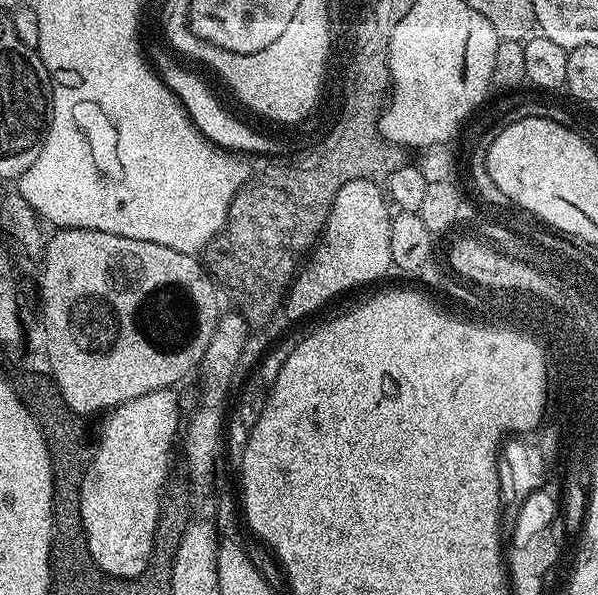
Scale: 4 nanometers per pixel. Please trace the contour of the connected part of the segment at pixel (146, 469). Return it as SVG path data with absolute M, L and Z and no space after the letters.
M172 390L152 391L151 393L143 393L143 397L135 397L126 403L120 403L119 406L112 408L108 412L109 420L105 423L105 428L101 431L101 444L96 444L93 452L93 459L89 463L87 473L83 477L83 489L81 490L81 516L85 518L86 527L89 529L89 540L93 547L93 553L100 559L101 566L109 568L119 575L131 575L133 572L141 570L143 562L149 562L153 555L153 538L155 537L156 519L160 515L160 507L163 498L163 492L166 490L165 478L169 475L169 458L173 455L173 442L178 442L179 428L183 423L183 415L181 419L181 407L177 404L177 399L173 396Z

